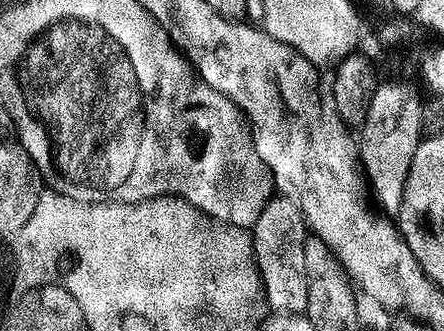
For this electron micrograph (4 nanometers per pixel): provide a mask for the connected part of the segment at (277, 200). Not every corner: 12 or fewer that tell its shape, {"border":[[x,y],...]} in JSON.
{"border":[[272,194],[250,232],[272,312],[309,301],[298,201]]}

